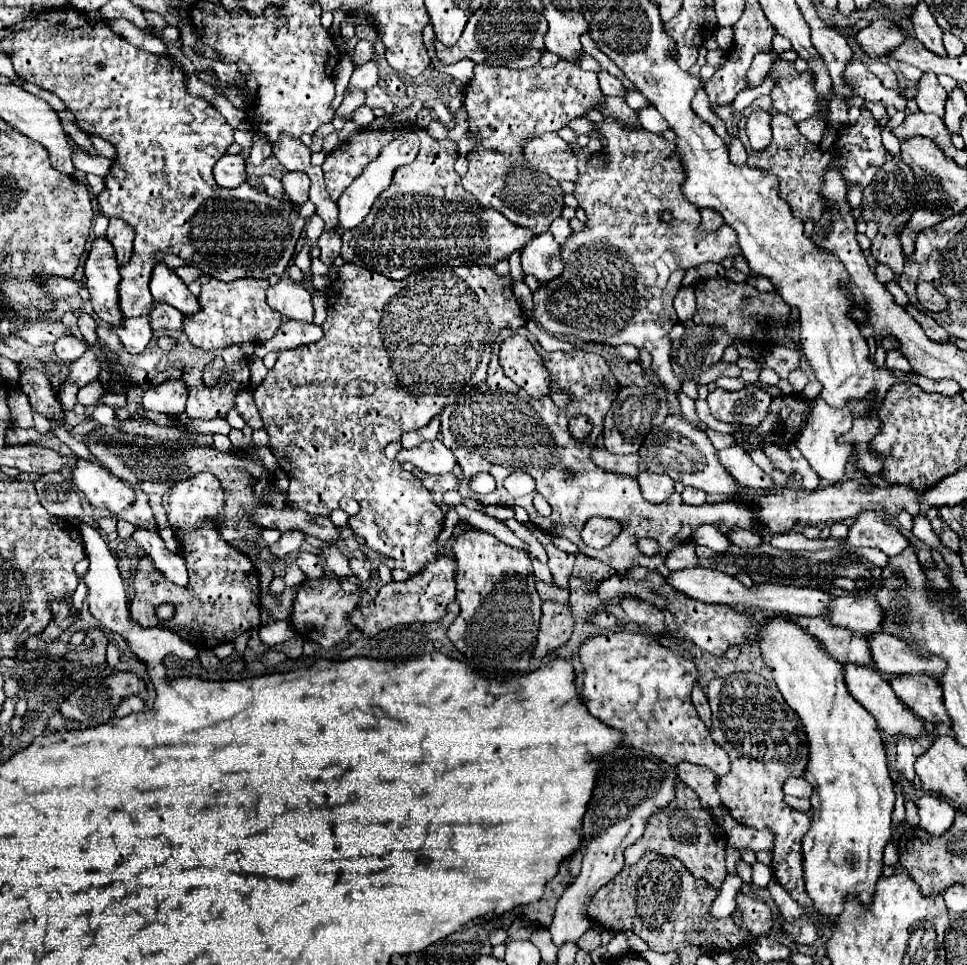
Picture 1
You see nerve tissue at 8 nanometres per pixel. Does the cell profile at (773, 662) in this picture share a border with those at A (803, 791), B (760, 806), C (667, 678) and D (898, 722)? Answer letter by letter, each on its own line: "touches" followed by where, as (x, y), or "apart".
A: touches (809, 784)
B: touches (799, 720)
C: apart
D: touches (860, 702)

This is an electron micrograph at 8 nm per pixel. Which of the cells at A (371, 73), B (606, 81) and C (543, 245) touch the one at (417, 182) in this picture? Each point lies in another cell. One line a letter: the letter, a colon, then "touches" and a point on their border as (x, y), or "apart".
A: apart
B: apart
C: touches (529, 242)

